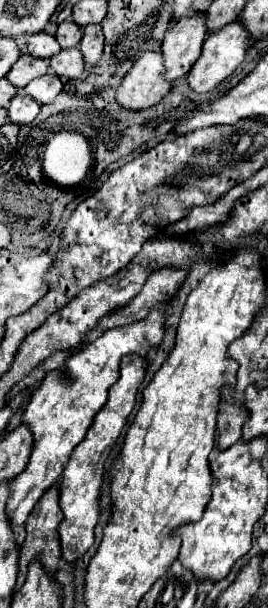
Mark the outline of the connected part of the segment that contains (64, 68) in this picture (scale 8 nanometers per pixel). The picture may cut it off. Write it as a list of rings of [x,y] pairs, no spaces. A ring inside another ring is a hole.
[[[62,49],[60,53],[56,53],[50,59],[50,67],[56,71],[58,77],[62,79],[74,79],[80,77],[84,71],[84,59],[80,55],[80,51],[74,49]]]

